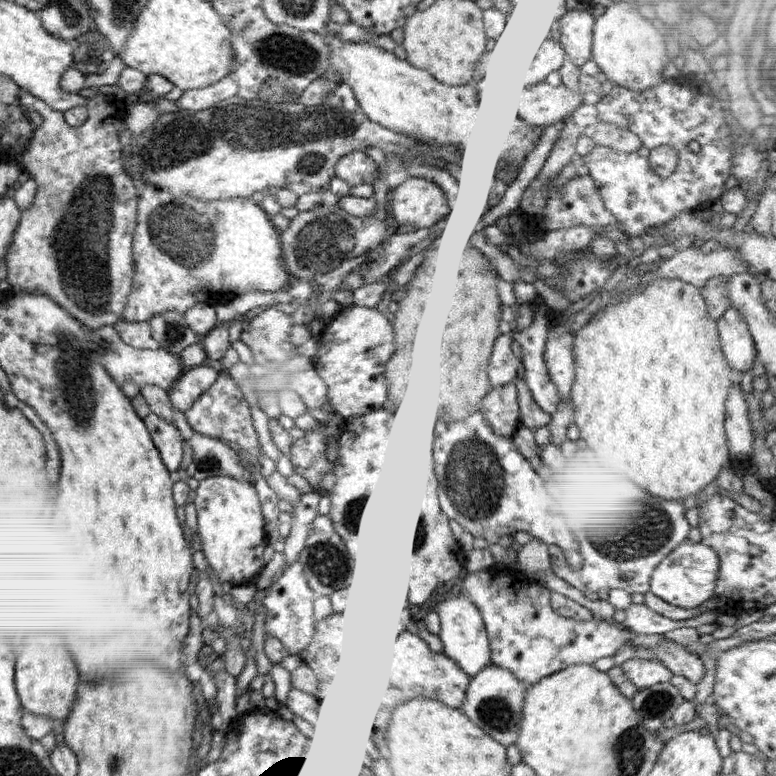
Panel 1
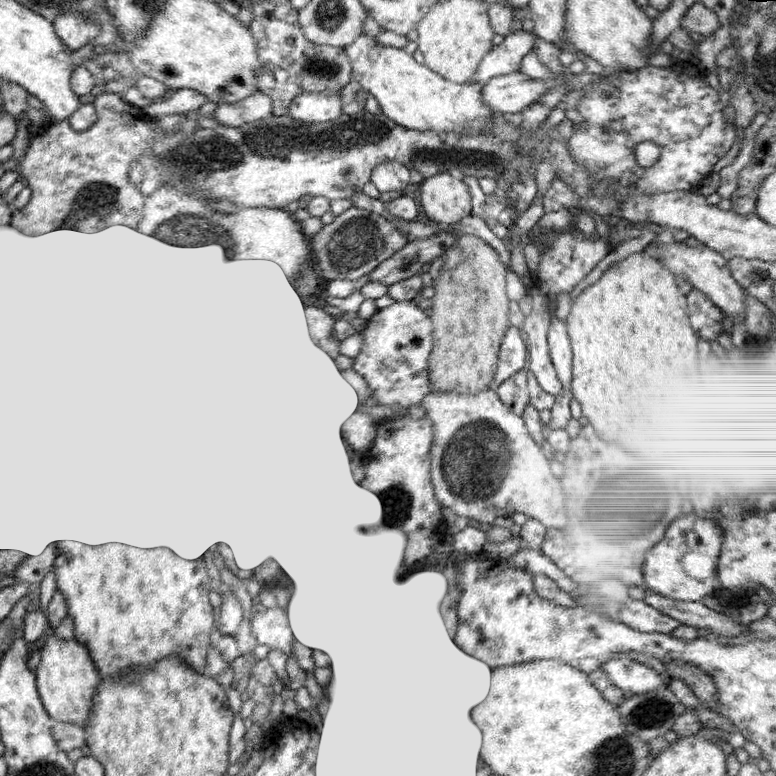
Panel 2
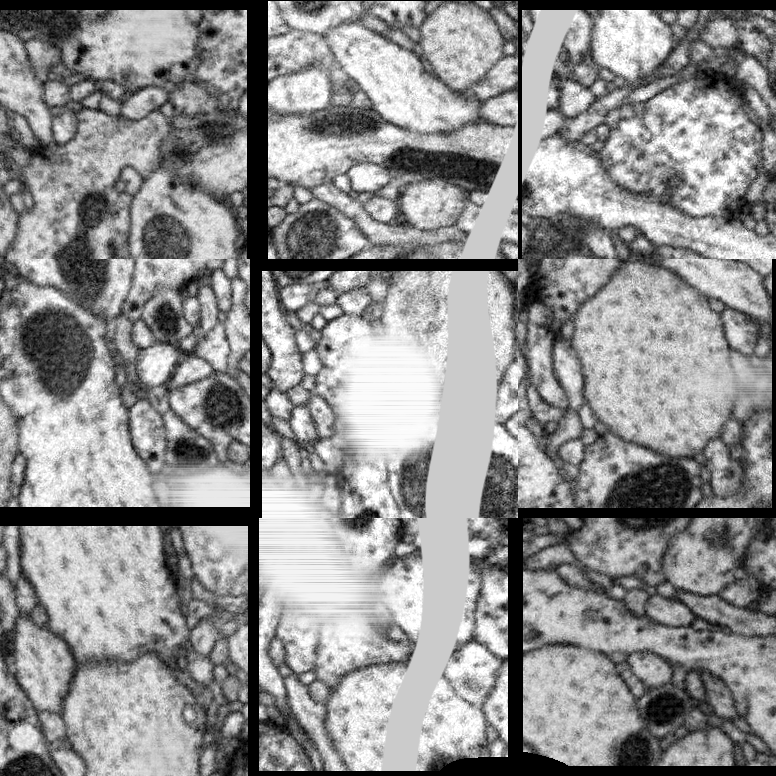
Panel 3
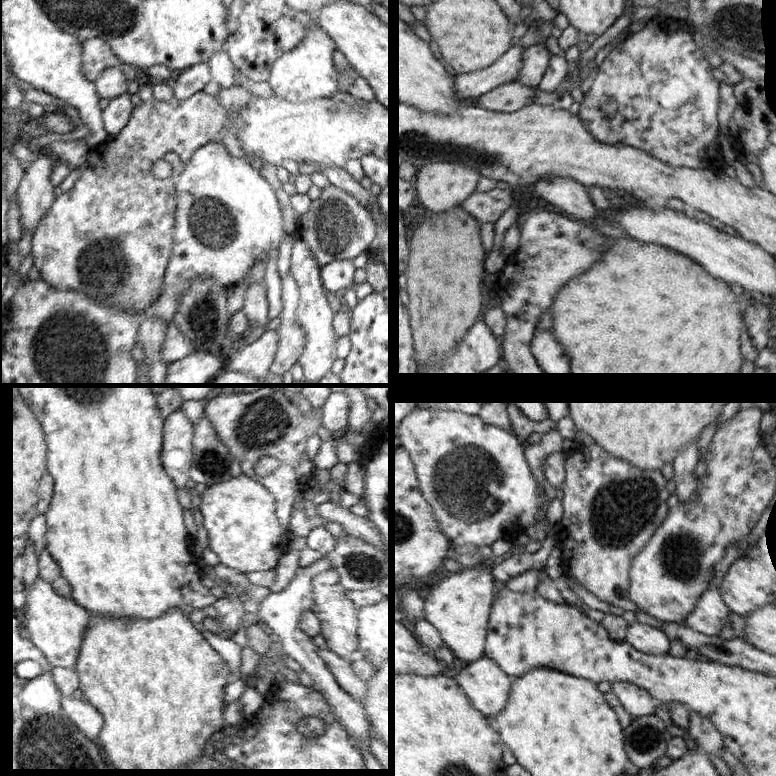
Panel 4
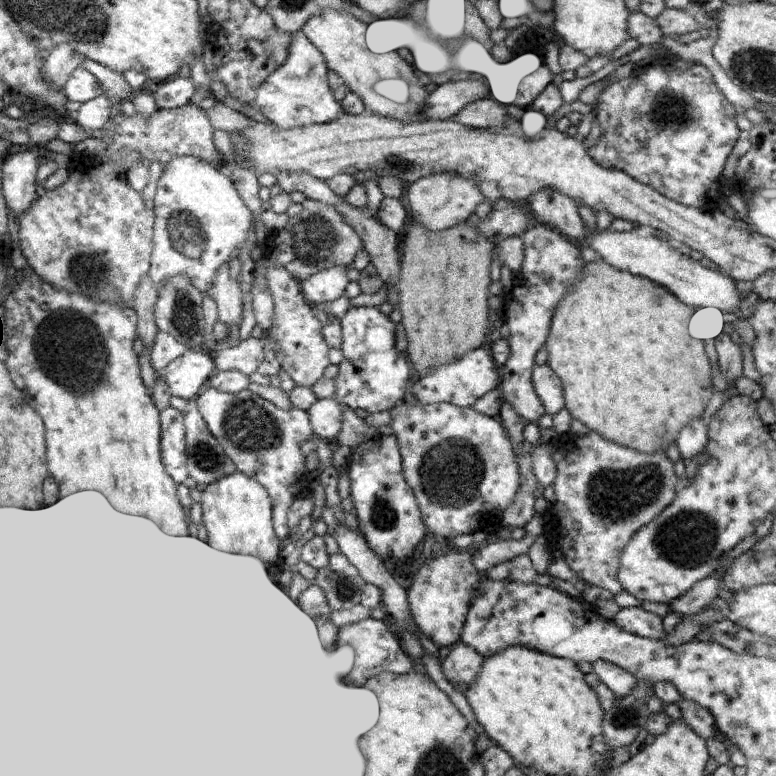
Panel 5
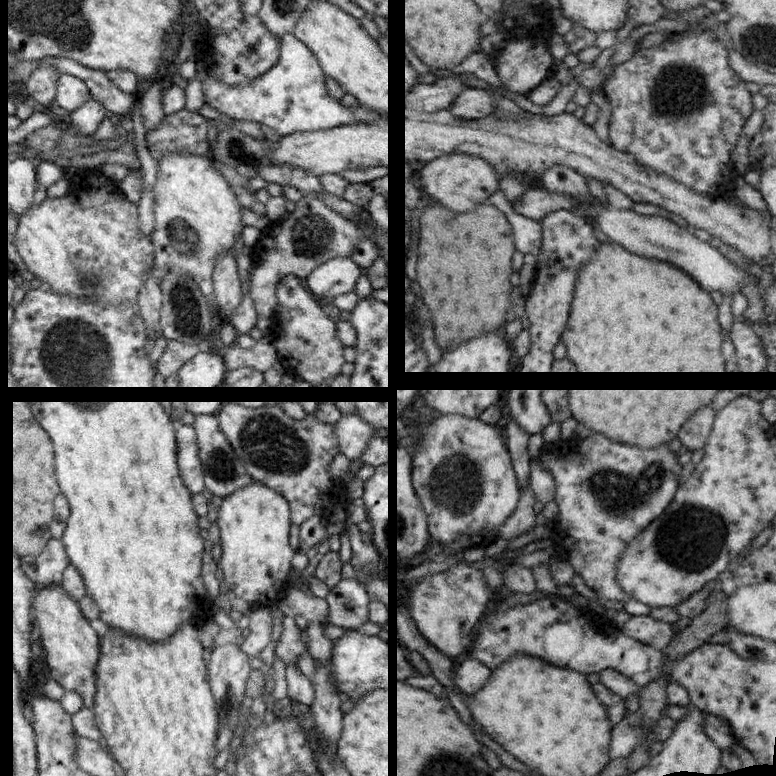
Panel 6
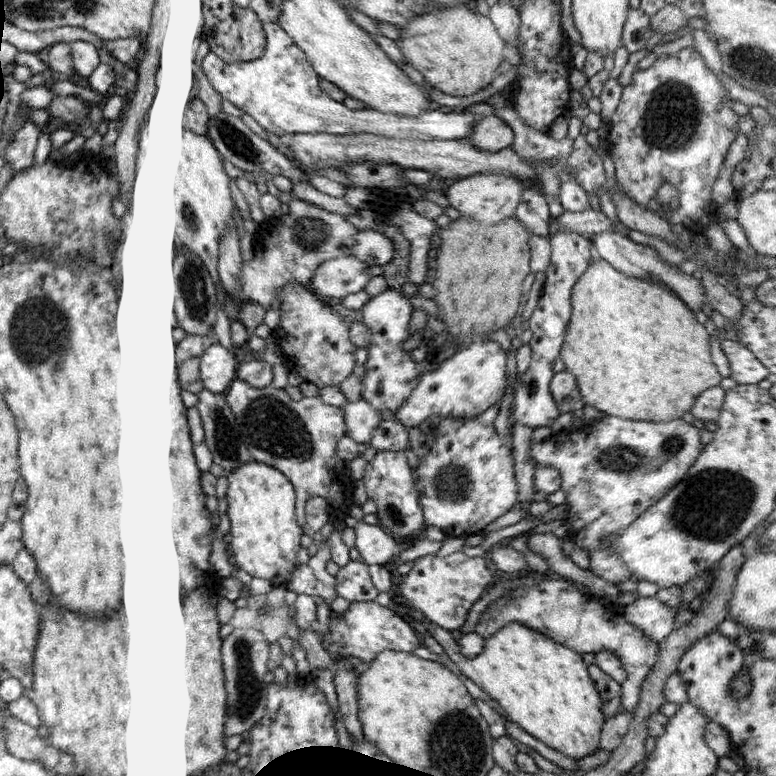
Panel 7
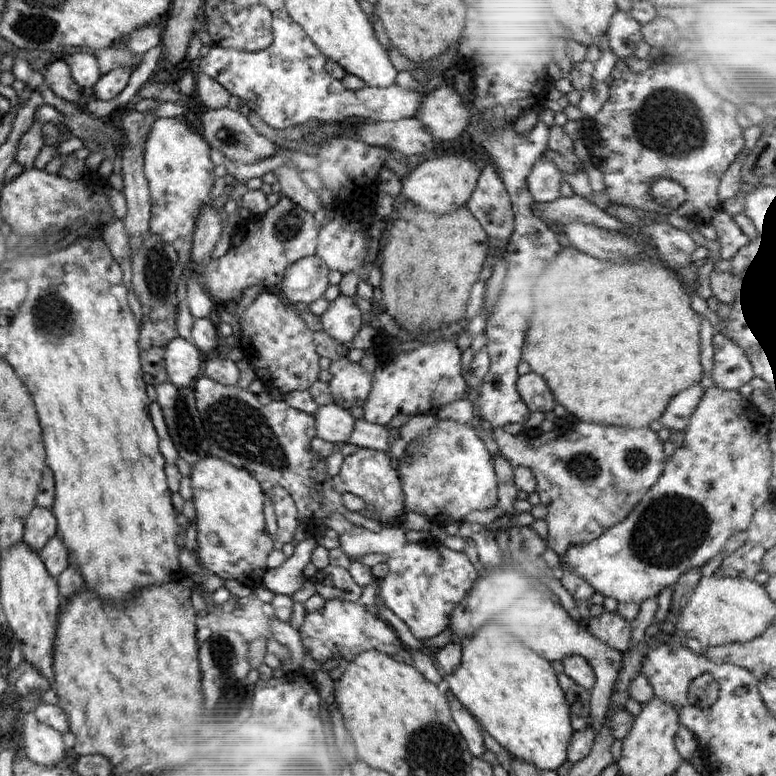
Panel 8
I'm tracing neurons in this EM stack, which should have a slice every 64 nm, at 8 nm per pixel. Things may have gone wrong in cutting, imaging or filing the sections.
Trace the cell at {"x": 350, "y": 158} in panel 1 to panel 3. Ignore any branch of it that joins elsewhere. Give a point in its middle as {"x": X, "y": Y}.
{"x": 367, "y": 179}

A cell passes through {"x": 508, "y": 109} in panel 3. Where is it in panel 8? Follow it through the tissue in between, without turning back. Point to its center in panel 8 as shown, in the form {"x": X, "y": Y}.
{"x": 443, "y": 114}

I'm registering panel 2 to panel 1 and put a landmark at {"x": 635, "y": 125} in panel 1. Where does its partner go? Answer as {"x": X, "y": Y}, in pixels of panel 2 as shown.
{"x": 625, "y": 113}

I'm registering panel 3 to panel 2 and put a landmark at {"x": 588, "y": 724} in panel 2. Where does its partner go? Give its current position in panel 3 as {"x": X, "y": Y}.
{"x": 618, "y": 711}

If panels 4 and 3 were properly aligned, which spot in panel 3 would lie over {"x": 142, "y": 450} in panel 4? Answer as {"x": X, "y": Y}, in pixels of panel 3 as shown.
{"x": 111, "y": 433}

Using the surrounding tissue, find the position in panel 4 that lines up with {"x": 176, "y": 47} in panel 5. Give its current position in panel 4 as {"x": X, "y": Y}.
{"x": 194, "y": 34}

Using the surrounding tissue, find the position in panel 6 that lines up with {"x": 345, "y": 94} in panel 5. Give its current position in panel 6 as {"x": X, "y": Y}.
{"x": 342, "y": 97}

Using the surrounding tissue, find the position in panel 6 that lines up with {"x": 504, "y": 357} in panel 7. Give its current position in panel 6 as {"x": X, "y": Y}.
{"x": 498, "y": 347}

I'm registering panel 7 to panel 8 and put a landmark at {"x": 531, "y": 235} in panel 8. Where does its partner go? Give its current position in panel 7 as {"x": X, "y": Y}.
{"x": 565, "y": 241}

